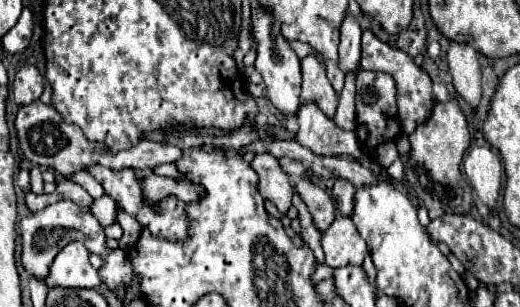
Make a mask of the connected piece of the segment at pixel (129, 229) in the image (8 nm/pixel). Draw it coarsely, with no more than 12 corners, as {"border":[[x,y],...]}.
{"border":[[123,209],[117,221],[123,227],[119,241],[121,249],[129,249],[137,243],[141,225],[135,217]]}

